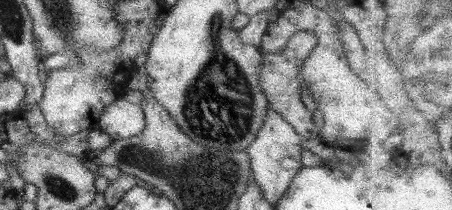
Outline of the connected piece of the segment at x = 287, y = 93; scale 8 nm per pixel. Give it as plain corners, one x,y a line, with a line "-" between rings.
296,32
286,41
286,47
280,53
261,54
261,68
258,72
259,86
267,99
268,106
277,111
292,129
302,138
310,139
319,135
311,120
309,111
300,100
300,85
298,69
302,67
303,59
314,49
317,39
310,32

